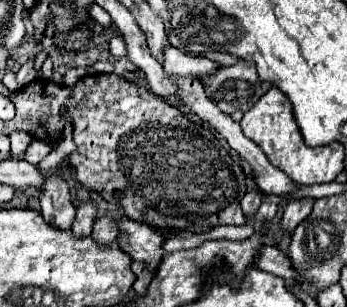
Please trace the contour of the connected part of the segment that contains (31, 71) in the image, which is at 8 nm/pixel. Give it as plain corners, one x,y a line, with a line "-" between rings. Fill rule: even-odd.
28,62
20,68
16,74
16,79
22,86
35,80
36,71
33,62

